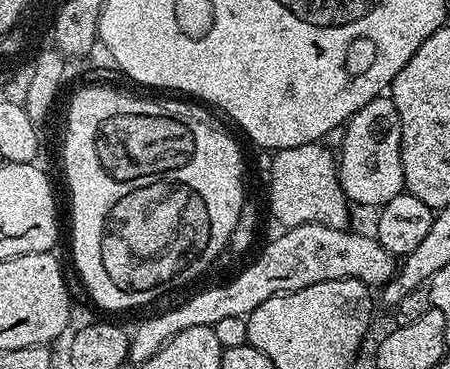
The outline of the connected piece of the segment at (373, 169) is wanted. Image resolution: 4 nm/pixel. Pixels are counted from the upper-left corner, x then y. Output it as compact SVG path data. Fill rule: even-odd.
M388 95L364 103L345 124L344 143L336 153L338 182L346 200L358 205L386 205L404 192L406 180L402 166L402 128L400 111Z

